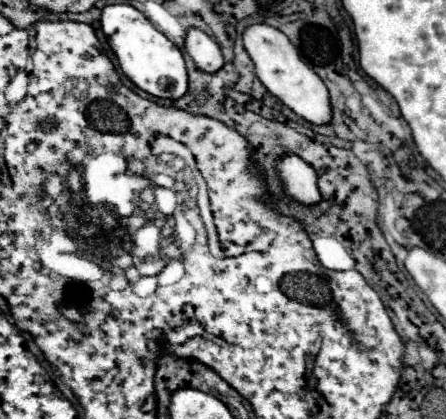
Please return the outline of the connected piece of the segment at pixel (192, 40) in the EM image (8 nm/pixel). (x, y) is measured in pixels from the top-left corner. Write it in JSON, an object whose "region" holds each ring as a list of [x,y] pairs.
{"region":[[[190,29],[186,35],[186,51],[196,63],[196,67],[204,73],[216,73],[224,67],[224,57],[220,53],[218,43],[202,33],[200,29]]]}

